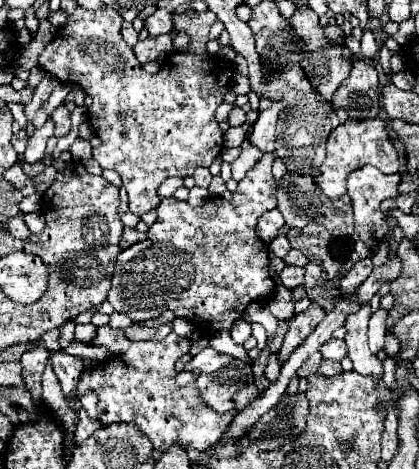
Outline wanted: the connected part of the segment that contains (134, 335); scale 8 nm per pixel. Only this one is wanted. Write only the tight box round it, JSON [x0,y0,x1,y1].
[125,323,173,341]

